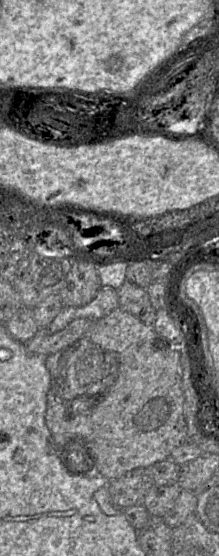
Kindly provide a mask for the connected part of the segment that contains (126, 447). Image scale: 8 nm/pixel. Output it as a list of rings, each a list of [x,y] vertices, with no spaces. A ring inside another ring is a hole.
[[[120,307],[113,310],[107,316],[96,321],[90,330],[73,345],[45,357],[45,365],[51,376],[51,387],[47,394],[47,409],[45,422],[52,434],[59,455],[64,466],[75,474],[98,474],[106,479],[112,480],[123,476],[125,473],[137,469],[148,468],[157,462],[170,459],[171,453],[187,442],[187,423],[184,414],[184,393],[181,382],[181,348],[160,349],[155,348],[157,333],[153,326],[148,326],[138,318]],[[77,385],[76,392],[72,392],[70,387]],[[96,393],[95,399],[91,403],[83,404],[83,411],[76,413],[73,411],[76,403],[83,400],[86,394]]]

